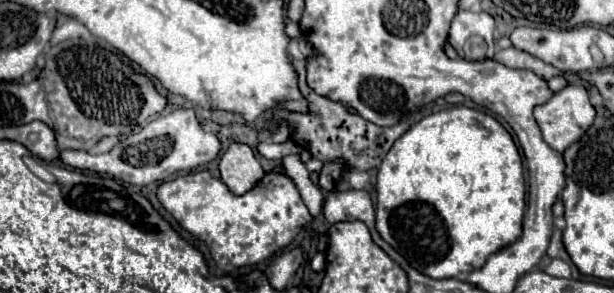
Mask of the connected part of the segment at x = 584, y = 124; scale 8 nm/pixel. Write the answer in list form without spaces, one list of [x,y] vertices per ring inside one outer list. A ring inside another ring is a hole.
[[[568,84],[560,92],[554,92],[546,104],[534,108],[534,118],[542,130],[542,136],[546,144],[556,152],[564,152],[572,142],[576,142],[592,126],[594,116],[596,112],[588,100],[588,92],[584,86],[578,84]]]

